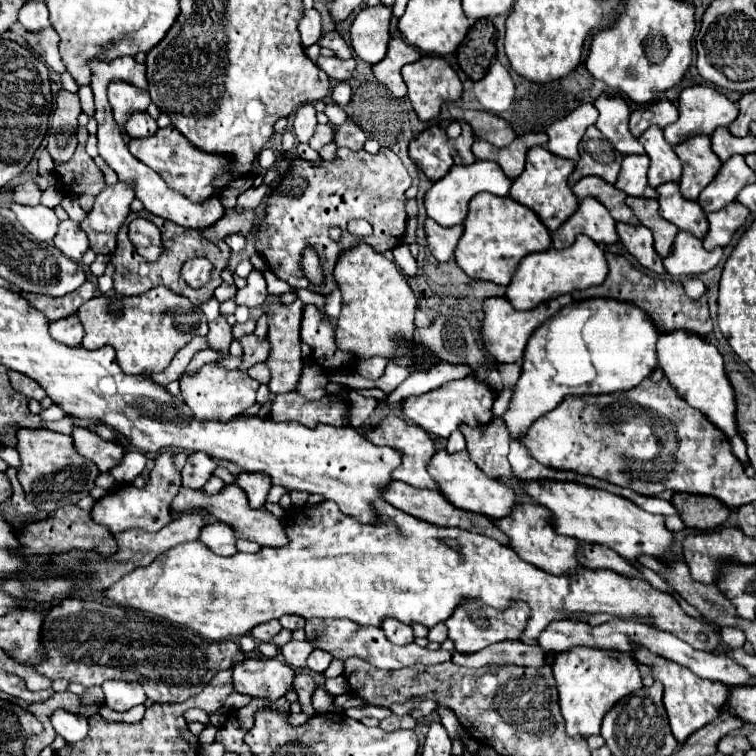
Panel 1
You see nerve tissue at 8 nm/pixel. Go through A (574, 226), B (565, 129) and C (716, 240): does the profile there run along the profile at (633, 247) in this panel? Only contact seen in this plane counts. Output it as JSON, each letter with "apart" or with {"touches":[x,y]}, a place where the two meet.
{"A":{"touches":[617,232]},"B":"apart","C":"apart"}

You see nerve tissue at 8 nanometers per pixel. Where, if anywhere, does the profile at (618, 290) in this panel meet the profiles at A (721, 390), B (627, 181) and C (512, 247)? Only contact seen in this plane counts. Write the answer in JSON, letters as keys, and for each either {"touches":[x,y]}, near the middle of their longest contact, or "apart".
{"A":{"touches":[684,330]},"B":"apart","C":"apart"}

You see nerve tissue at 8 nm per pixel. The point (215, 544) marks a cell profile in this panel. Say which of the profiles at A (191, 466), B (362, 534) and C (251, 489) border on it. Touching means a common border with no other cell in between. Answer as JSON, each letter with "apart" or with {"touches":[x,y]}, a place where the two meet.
{"A":"apart","B":{"touches":[213,552]},"C":"apart"}

